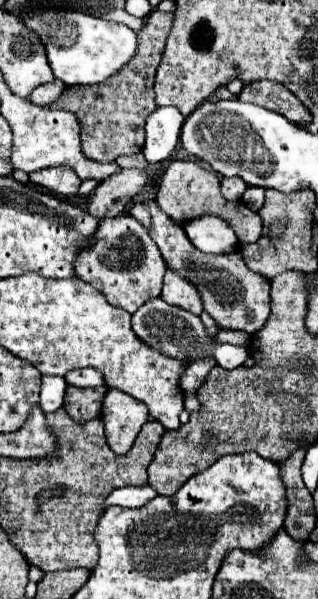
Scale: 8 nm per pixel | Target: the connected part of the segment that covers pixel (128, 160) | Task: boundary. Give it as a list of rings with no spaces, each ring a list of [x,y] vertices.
[[[142,151],[140,153],[136,153],[136,155],[126,155],[126,157],[118,157],[116,161],[114,161],[118,167],[142,167],[142,165],[148,165],[146,163],[146,159],[144,159],[144,155],[142,155]]]

